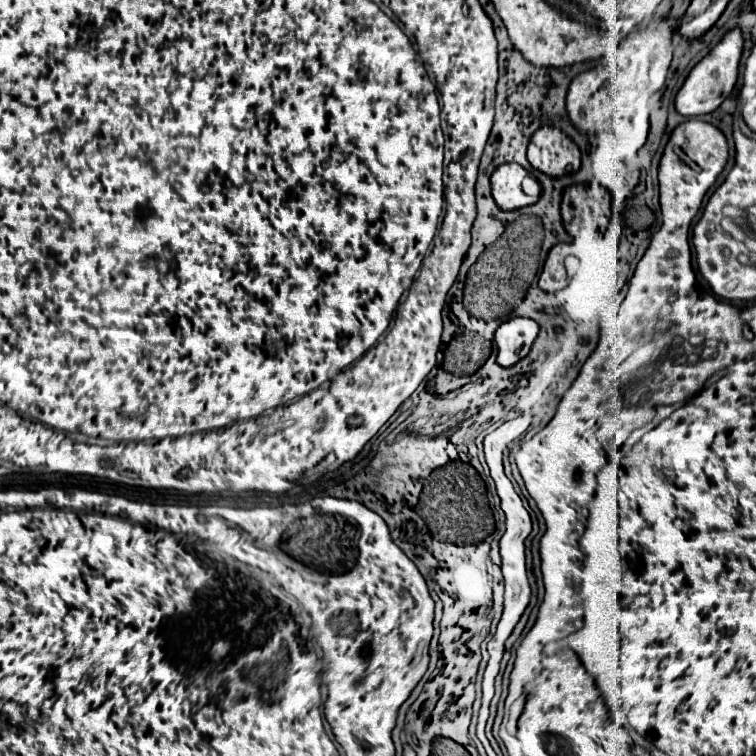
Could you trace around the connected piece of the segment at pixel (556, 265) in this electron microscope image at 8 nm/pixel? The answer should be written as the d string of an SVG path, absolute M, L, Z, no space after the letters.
M556 244L544 264L538 286L544 292L558 292L568 286L568 274L564 268L564 258L570 254L570 244Z

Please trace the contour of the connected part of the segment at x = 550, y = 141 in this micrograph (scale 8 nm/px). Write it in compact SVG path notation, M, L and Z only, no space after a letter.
M542 126L530 140L528 160L536 170L550 178L560 178L564 174L578 172L580 150L558 128Z

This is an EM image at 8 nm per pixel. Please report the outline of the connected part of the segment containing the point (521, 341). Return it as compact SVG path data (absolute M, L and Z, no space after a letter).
M512 318L496 330L498 358L496 362L504 368L514 366L518 360L528 356L534 340L538 336L538 324L530 318Z

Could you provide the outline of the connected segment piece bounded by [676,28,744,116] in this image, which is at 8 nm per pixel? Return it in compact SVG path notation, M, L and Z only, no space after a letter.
M738 28L730 30L718 46L712 48L712 52L694 66L694 70L688 74L684 86L680 88L676 96L676 110L682 116L700 116L700 114L710 114L714 112L734 90L736 80L738 80L738 66L742 58L742 48L744 40Z

